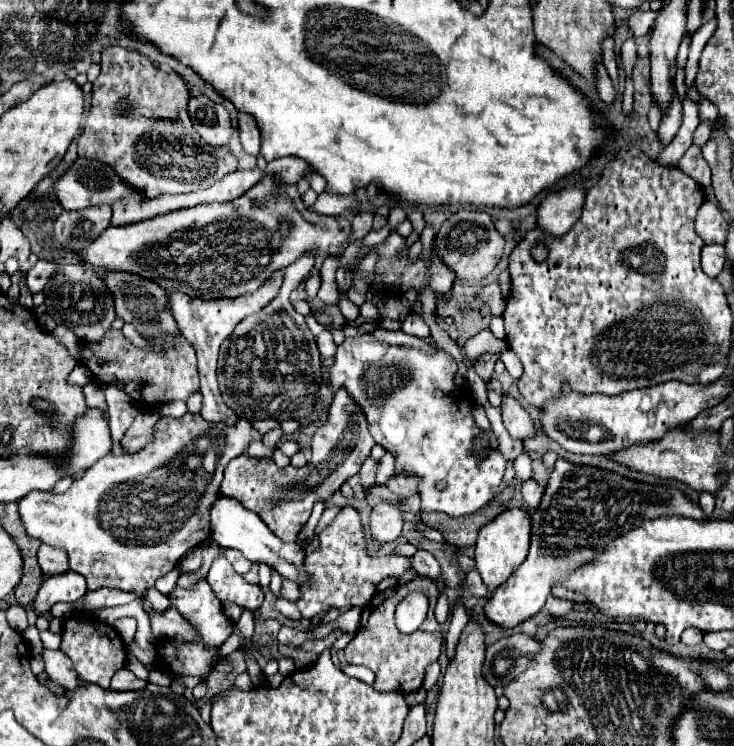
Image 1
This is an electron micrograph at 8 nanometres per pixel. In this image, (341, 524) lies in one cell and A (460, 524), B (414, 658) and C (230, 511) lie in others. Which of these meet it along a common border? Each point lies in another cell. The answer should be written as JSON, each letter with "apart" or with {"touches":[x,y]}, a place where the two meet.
{"A":"apart","B":{"touches":[370,601]},"C":{"touches":[304,567]}}

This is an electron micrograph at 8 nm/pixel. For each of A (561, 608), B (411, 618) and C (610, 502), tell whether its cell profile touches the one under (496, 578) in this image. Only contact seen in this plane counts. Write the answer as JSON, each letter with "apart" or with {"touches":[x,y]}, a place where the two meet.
{"A":"apart","B":"apart","C":{"touches":[522,561]}}

